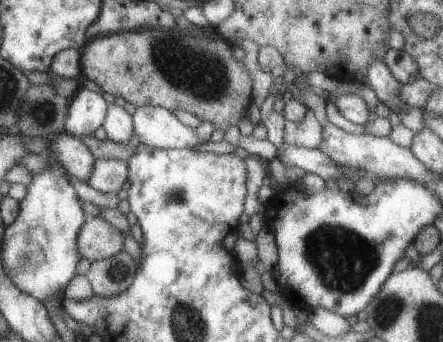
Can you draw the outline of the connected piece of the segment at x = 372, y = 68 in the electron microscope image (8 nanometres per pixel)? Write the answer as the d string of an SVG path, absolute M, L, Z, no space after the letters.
M372 58L367 66L366 75L379 102L398 113L405 103L398 96L401 83L392 76L390 69L379 58Z

